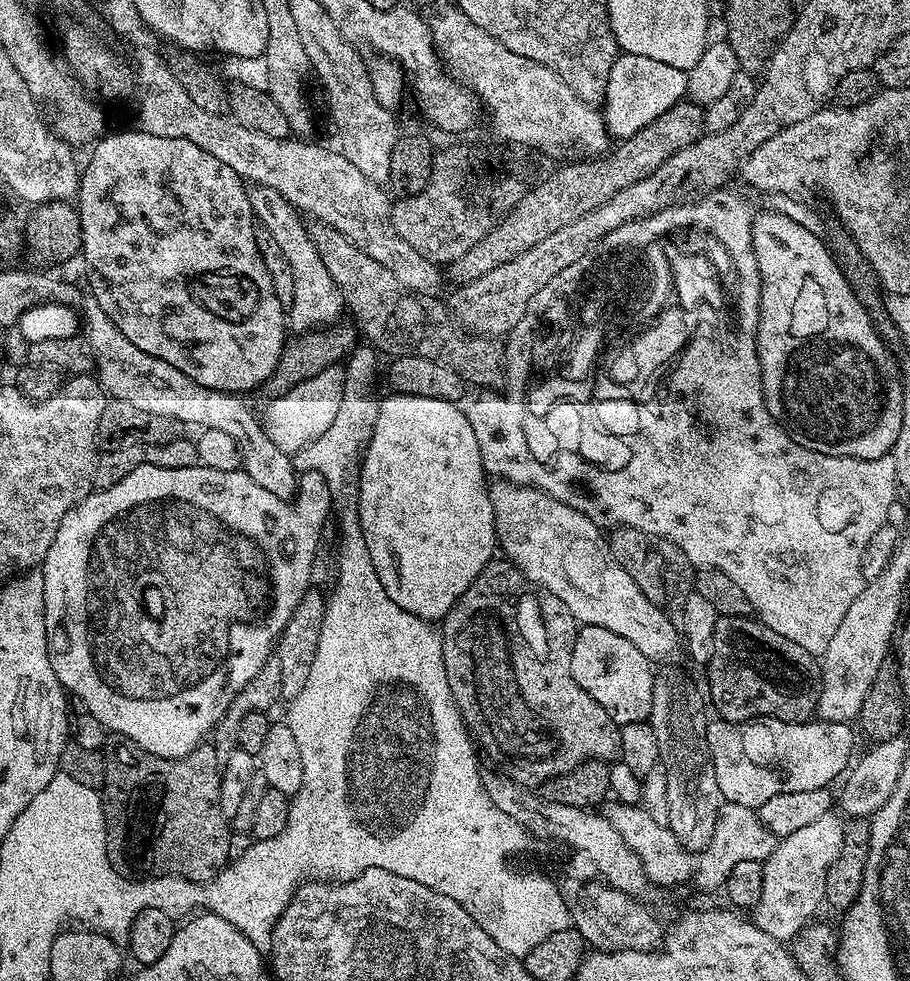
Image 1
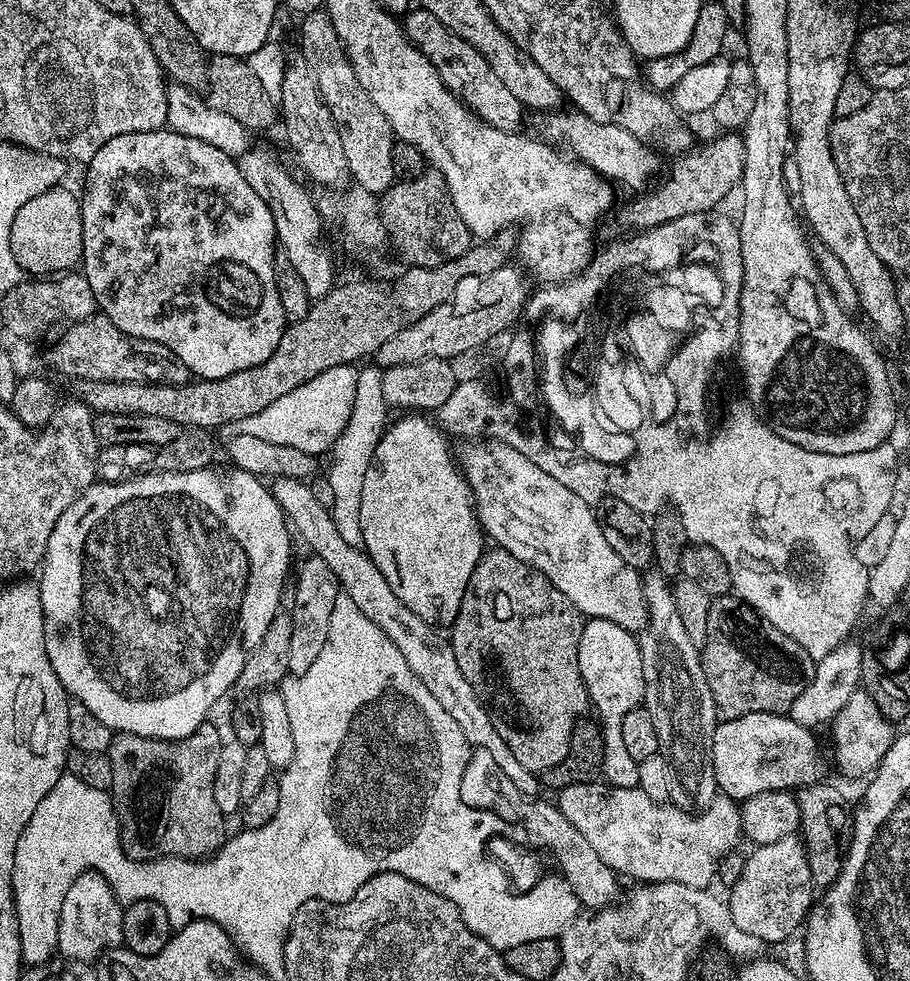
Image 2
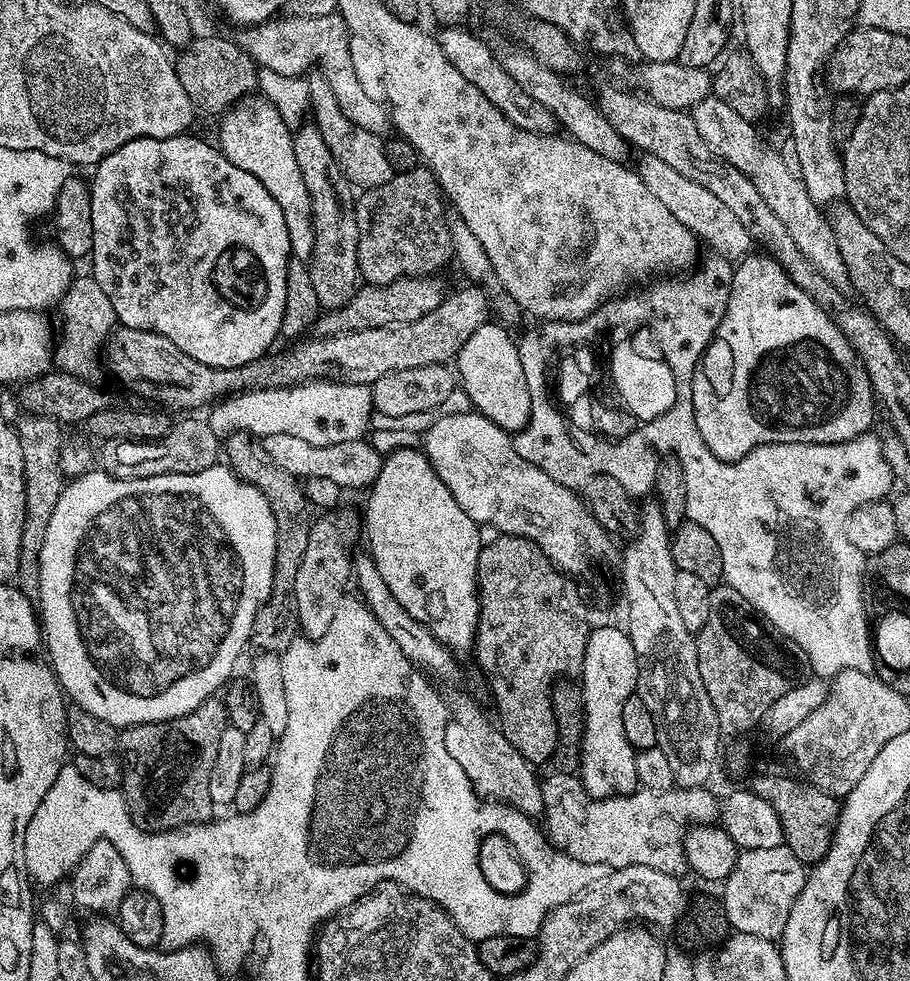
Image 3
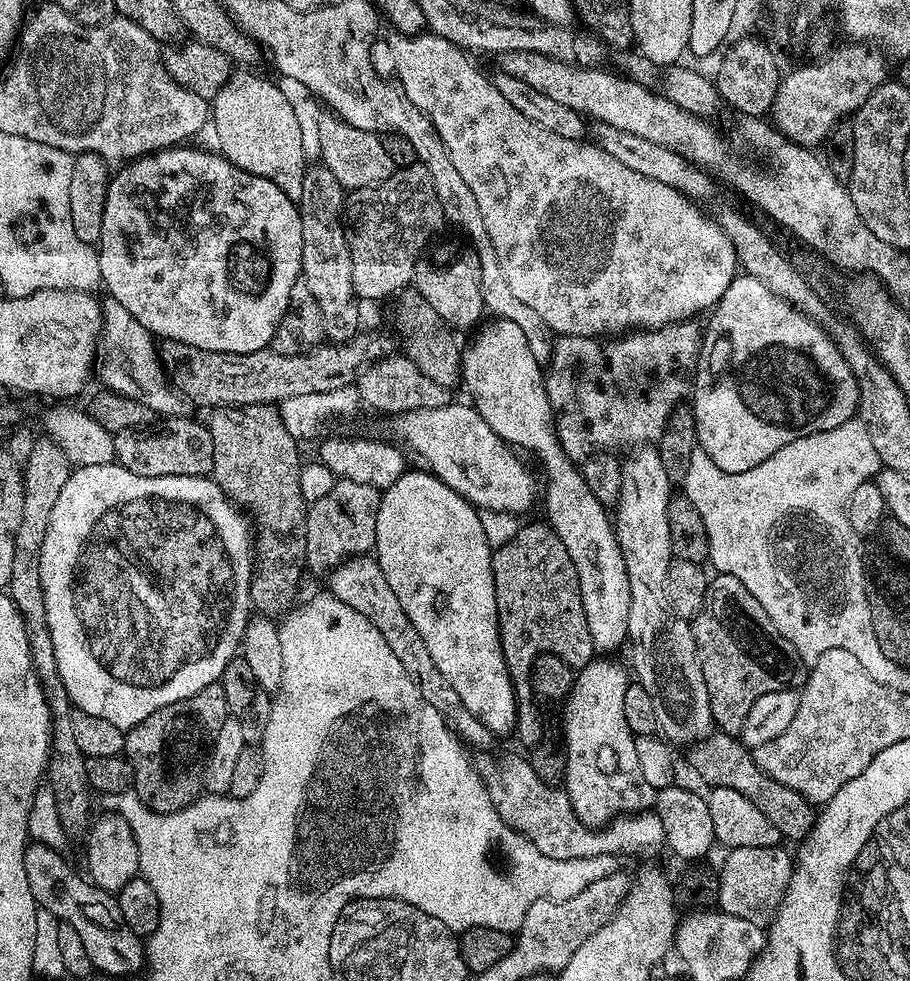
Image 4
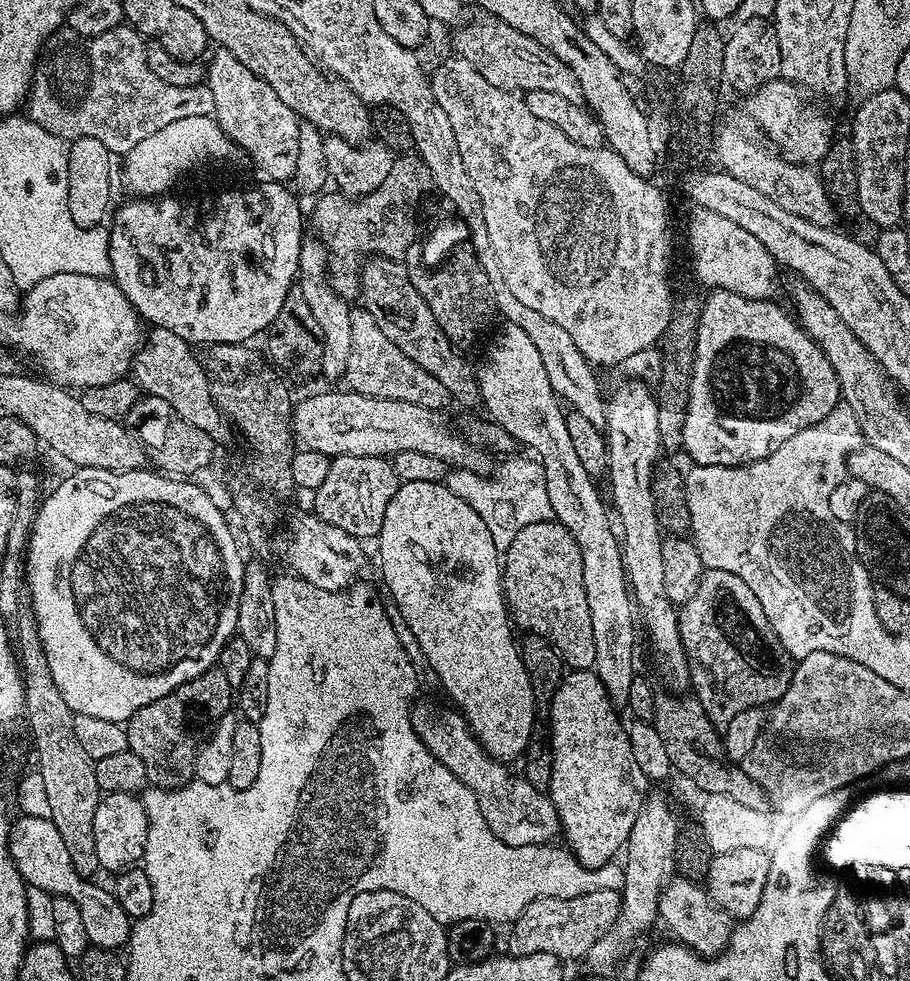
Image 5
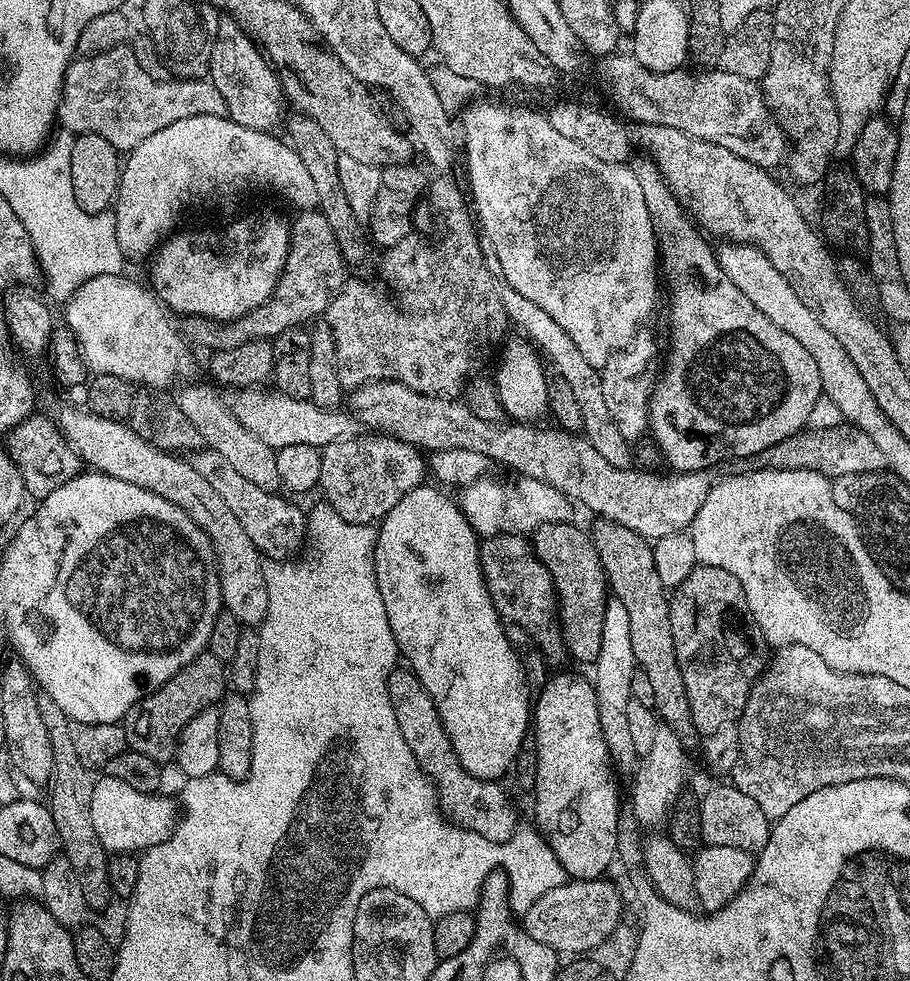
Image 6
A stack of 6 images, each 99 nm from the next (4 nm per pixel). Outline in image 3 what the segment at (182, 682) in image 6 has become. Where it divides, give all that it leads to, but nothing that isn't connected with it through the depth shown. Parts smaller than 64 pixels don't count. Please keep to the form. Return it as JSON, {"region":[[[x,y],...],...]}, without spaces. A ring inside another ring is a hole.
{"region":[[[204,700],[190,714],[153,724],[130,724],[118,736],[118,759],[122,769],[122,791],[132,821],[146,832],[169,832],[187,824],[202,824],[213,819],[214,805],[210,798],[210,770],[218,758],[218,742],[229,728],[224,701]]]}

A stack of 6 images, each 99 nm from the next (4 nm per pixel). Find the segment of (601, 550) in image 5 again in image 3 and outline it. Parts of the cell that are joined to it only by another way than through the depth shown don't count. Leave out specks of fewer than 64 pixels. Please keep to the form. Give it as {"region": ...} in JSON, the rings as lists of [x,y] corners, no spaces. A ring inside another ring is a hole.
{"region":[[[500,322],[478,326],[478,330],[474,330],[466,342],[462,342],[462,350],[458,350],[454,361],[454,371],[459,387],[470,398],[473,409],[490,418],[490,422],[498,425],[503,432],[515,434],[528,425],[530,392],[526,386],[526,374],[522,370],[517,337],[512,337],[507,331],[511,332]]]}

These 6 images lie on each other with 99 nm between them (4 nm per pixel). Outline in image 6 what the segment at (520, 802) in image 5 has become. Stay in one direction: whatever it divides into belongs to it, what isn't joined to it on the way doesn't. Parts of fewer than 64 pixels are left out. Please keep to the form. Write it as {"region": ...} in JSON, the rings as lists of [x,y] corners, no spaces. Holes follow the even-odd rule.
{"region":[[[397,667],[388,679],[388,693],[394,706],[394,718],[398,718],[398,730],[406,738],[406,746],[432,780],[440,802],[440,811],[451,823],[470,830],[495,844],[508,844],[516,832],[516,808],[512,800],[495,780],[474,778],[458,762],[454,746],[442,726],[442,718],[430,698],[430,694],[418,682],[418,678],[407,667]]]}

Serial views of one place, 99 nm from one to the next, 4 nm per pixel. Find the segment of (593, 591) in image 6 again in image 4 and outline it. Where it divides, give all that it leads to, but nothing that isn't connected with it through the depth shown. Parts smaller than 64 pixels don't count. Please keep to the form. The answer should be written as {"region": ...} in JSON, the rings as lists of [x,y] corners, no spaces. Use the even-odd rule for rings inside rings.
{"region":[[[547,523],[520,526],[510,542],[492,553],[492,573],[494,574],[494,594],[498,602],[498,630],[502,654],[506,658],[512,686],[516,689],[516,731],[518,738],[527,746],[535,746],[545,739],[544,724],[536,720],[537,705],[532,695],[532,663],[542,652],[549,652],[562,658],[573,670],[585,668],[594,658],[590,629],[582,606],[578,574],[570,555],[558,538],[558,534]]]}

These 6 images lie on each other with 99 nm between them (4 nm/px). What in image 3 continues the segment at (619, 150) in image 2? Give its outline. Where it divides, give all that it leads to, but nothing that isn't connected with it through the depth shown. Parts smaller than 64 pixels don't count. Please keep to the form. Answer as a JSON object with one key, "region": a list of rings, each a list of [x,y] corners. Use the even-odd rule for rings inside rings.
{"region":[[[647,154],[639,158],[638,171],[646,190],[650,190],[650,194],[654,194],[654,198],[658,198],[658,202],[662,202],[662,206],[666,206],[666,210],[670,210],[670,214],[674,214],[674,218],[682,222],[682,226],[689,228],[693,236],[703,243],[705,240],[712,247],[713,253],[727,257],[732,262],[739,262],[753,251],[754,241],[751,234],[721,200],[714,198],[714,194],[706,190],[706,186],[698,186],[698,182],[682,178],[682,174],[678,174],[674,166],[666,166],[662,158]]]}

